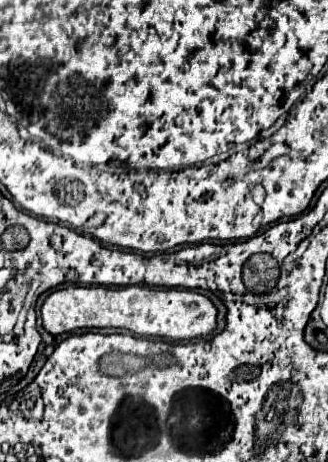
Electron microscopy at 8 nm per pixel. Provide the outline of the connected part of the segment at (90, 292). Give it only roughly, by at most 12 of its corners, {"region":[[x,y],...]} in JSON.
{"region":[[67,287],[43,309],[51,335],[129,329],[189,341],[215,329],[197,291]]}

